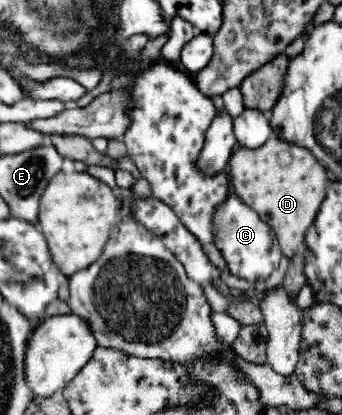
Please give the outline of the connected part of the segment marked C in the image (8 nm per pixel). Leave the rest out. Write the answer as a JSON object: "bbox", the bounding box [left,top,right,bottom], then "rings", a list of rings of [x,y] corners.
{"bbox":[212,193,281,282],"rings":[[[228,193],[220,205],[216,205],[216,213],[212,217],[212,232],[214,245],[220,251],[229,269],[231,277],[237,277],[240,282],[266,281],[270,273],[278,268],[281,249],[276,234],[267,222],[260,219],[256,210],[248,207],[235,193]]]}

